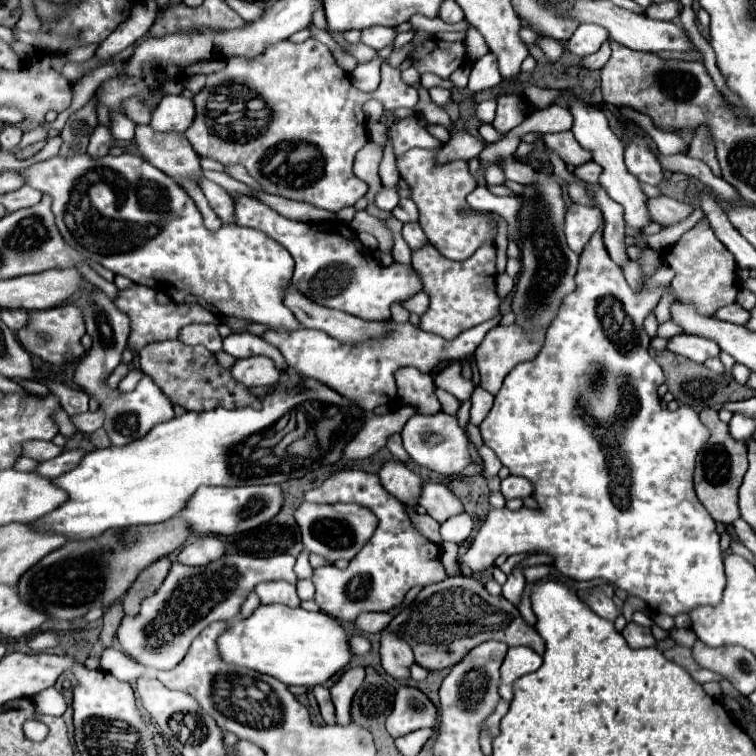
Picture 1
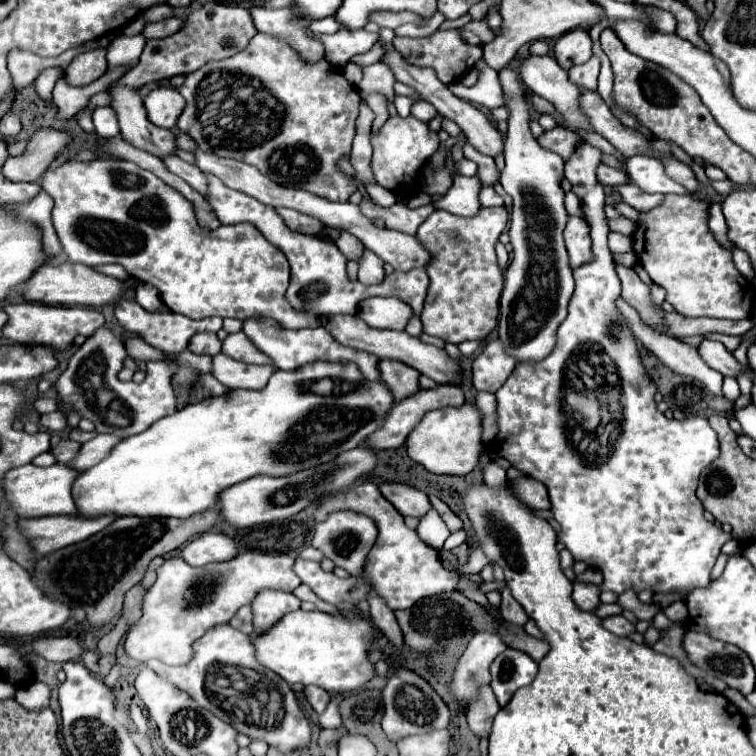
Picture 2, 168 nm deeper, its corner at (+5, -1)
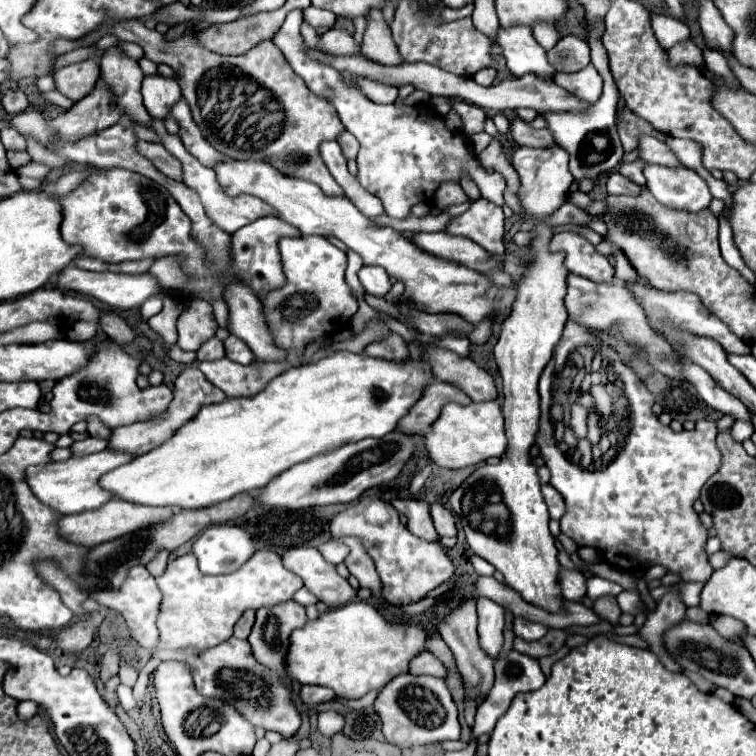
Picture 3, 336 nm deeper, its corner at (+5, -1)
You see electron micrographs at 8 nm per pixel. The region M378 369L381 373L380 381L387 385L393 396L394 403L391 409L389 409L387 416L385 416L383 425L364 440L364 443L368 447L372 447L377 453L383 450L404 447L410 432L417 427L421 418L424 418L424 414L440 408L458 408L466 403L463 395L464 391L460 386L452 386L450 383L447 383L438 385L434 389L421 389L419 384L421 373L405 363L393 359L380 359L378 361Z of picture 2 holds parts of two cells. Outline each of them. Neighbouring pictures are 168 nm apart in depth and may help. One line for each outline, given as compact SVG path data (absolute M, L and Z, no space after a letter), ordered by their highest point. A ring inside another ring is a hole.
M380 359L378 369L381 373L380 381L387 385L394 403L412 397L421 390L419 377L422 375L412 366L393 359Z
M447 383L438 385L434 389L421 389L412 397L407 397L400 402L393 403L387 416L385 416L383 425L378 430L375 430L375 432L372 432L364 440L364 443L368 447L372 447L377 453L383 450L404 447L404 443L408 439L410 432L412 432L413 428L417 427L421 418L424 418L424 414L440 408L458 408L463 406L466 403L463 392L460 386L452 386L450 383Z

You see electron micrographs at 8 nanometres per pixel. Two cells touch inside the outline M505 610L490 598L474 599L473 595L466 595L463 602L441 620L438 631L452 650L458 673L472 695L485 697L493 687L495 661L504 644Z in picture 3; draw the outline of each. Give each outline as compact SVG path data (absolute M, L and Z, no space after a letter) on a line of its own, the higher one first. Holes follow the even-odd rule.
M466 595L463 602L441 620L438 628L439 633L443 637L443 641L447 643L449 649L452 650L458 668L458 673L462 677L465 688L479 697L485 697L493 687L495 673L494 665L496 659L493 659L485 651L481 649L478 636L478 615L476 611L476 599L473 595Z
M477 597L478 636L481 649L493 659L503 647L503 627L505 627L505 607L490 598Z

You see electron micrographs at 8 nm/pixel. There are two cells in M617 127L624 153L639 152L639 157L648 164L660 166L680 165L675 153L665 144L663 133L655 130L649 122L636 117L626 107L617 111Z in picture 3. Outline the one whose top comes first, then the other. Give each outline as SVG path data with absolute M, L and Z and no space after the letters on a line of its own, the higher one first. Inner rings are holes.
M626 107L618 109L616 123L624 153L638 151L639 137L642 135L654 136L662 141L666 137L663 133L655 130L649 122L636 117L636 114Z
M642 135L639 137L639 157L648 164L660 166L680 165L675 153L669 149L665 141L654 136Z

